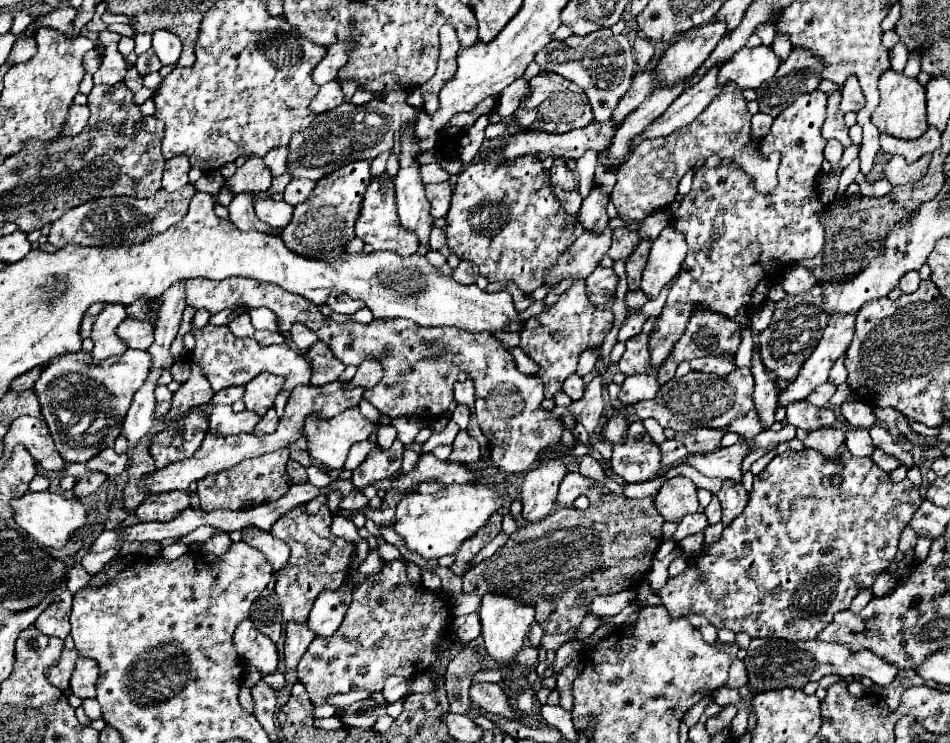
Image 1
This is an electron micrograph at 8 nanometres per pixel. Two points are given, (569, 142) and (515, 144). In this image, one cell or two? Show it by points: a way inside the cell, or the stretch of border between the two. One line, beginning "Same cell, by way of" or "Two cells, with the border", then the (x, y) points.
Same cell, by way of (522, 145)

